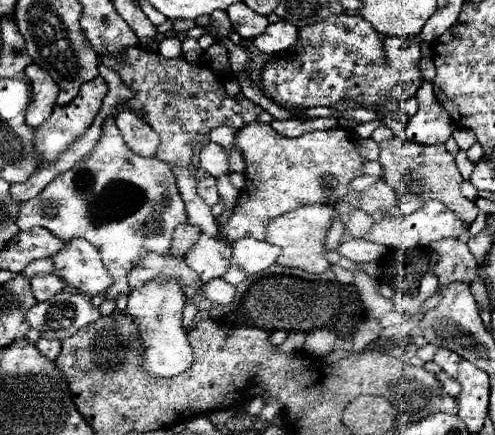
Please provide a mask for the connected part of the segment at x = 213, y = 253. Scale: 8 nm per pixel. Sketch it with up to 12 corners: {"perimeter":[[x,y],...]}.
{"perimeter":[[200,233],[186,265],[206,283],[228,267],[230,247]]}

